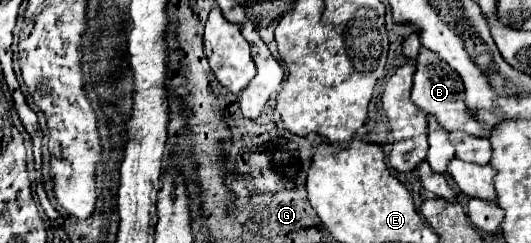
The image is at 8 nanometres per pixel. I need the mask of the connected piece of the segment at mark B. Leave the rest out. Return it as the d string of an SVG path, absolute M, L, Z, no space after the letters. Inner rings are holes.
M420 48L420 54L416 58L416 74L414 74L414 88L412 88L412 102L424 110L426 114L432 114L438 118L440 126L444 126L448 132L462 130L474 136L490 136L490 130L480 128L476 124L476 118L472 112L468 112L464 104L464 84L448 64L444 64L434 52L428 52L428 48Z

